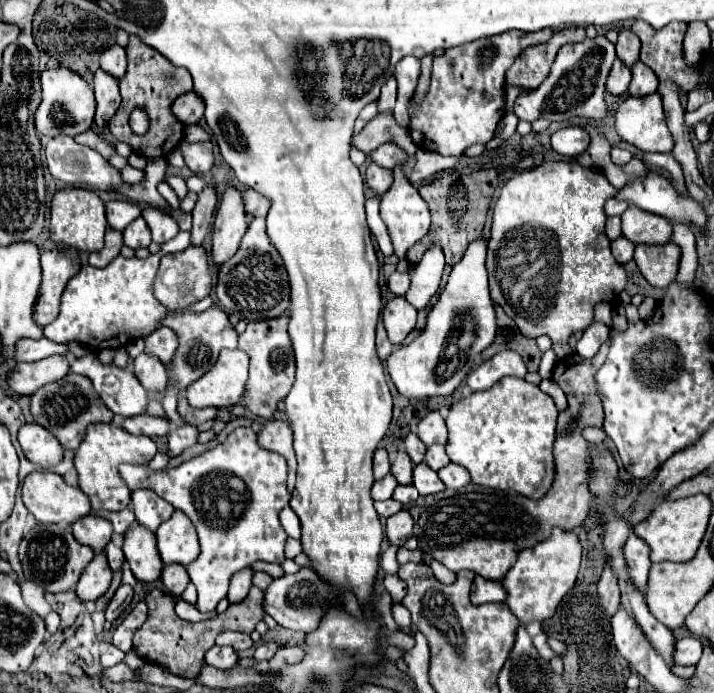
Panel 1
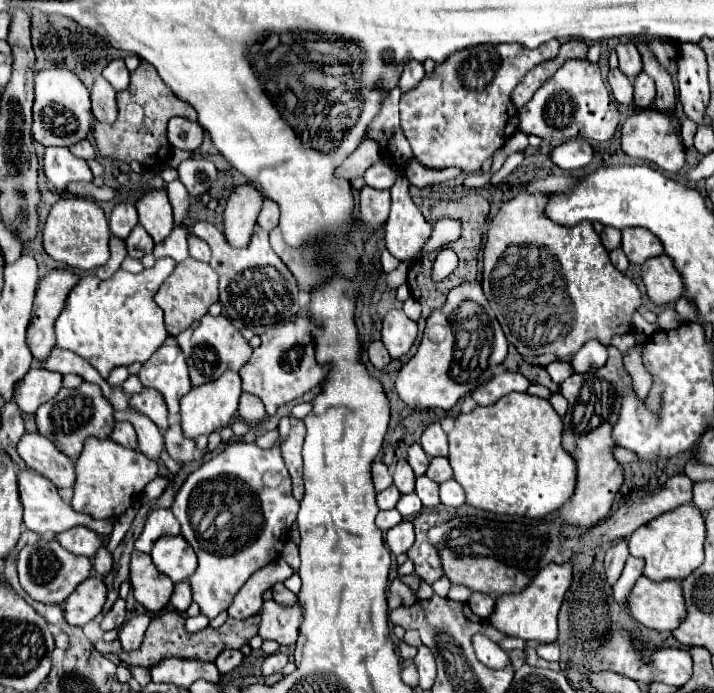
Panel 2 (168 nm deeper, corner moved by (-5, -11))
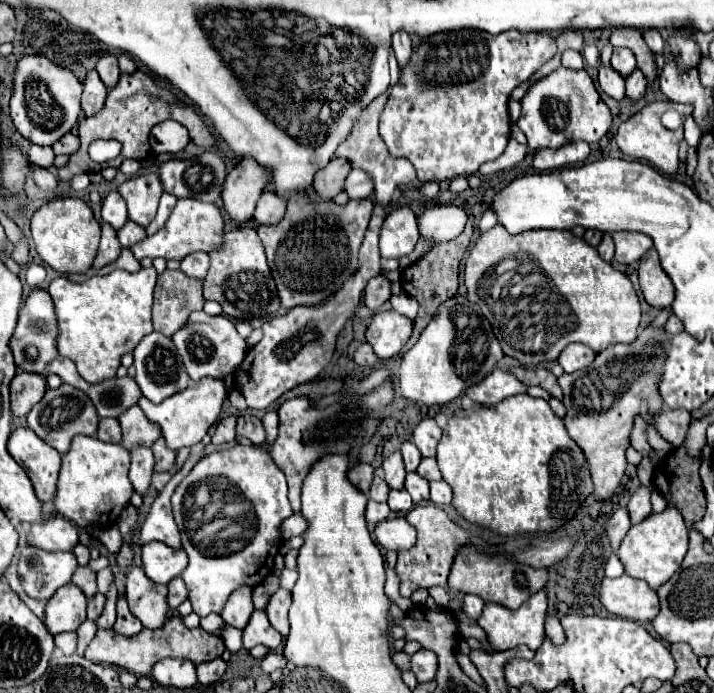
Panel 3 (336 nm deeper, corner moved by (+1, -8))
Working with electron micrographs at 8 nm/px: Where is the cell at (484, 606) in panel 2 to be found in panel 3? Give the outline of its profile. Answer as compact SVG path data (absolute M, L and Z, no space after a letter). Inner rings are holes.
M473 594L463 596L463 612L467 612L473 620L477 620L481 616L483 606L485 606L485 602L479 596L473 596Z

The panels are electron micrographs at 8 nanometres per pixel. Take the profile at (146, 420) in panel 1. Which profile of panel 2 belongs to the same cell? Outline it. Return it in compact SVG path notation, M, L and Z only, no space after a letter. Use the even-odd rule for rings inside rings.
M119 421L115 423L113 427L113 433L111 433L111 439L123 447L129 447L129 449L137 449L137 439L135 439L135 429L131 427L129 421Z

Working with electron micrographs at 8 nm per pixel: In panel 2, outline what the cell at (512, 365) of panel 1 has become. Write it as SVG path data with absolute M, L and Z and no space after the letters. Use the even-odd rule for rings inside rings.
M499 373L491 381L487 381L485 385L477 387L473 391L473 399L477 401L477 405L493 405L495 401L499 401L507 393L513 393L513 391L525 393L527 387L529 387L529 383L527 383L527 379L523 379L523 375Z

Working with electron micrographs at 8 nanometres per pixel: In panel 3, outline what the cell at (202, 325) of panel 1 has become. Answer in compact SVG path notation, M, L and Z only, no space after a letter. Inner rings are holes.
M203 310L193 312L189 316L187 324L181 330L177 330L171 338L177 346L177 352L181 354L181 360L185 364L189 378L195 382L205 376L225 378L241 364L241 360L245 358L245 352L247 352L247 342L237 334L235 324L227 316L223 316L223 314L209 316Z

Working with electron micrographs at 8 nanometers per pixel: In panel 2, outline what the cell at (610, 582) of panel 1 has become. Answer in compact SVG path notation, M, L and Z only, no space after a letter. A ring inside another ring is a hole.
M627 539L615 543L615 545L607 551L607 555L605 555L605 575L607 575L607 581L609 581L611 585L619 579L619 575L621 575L621 571L623 571L623 565L625 565L627 557L629 557Z

